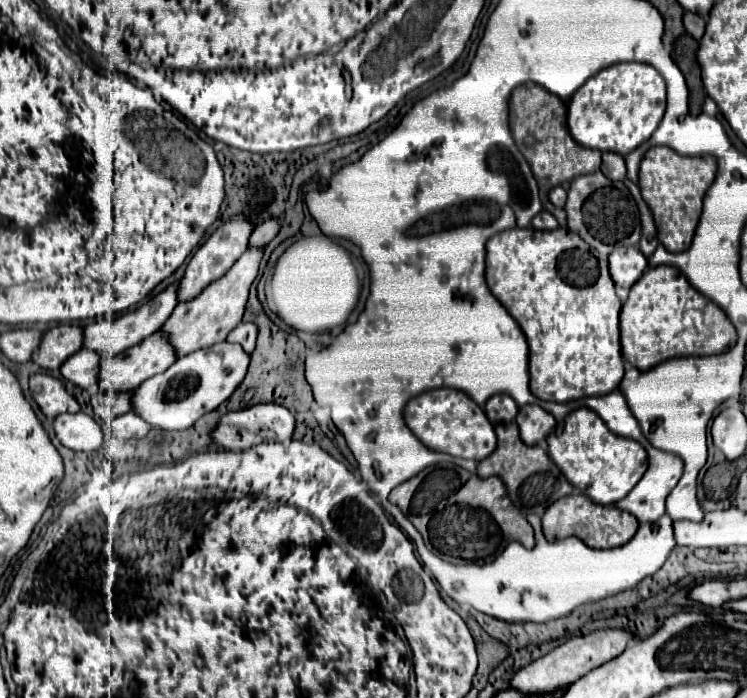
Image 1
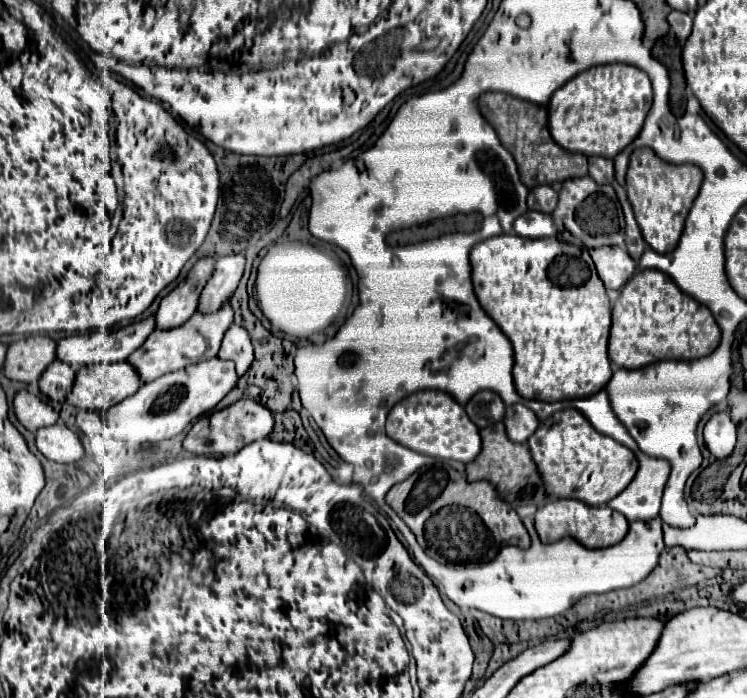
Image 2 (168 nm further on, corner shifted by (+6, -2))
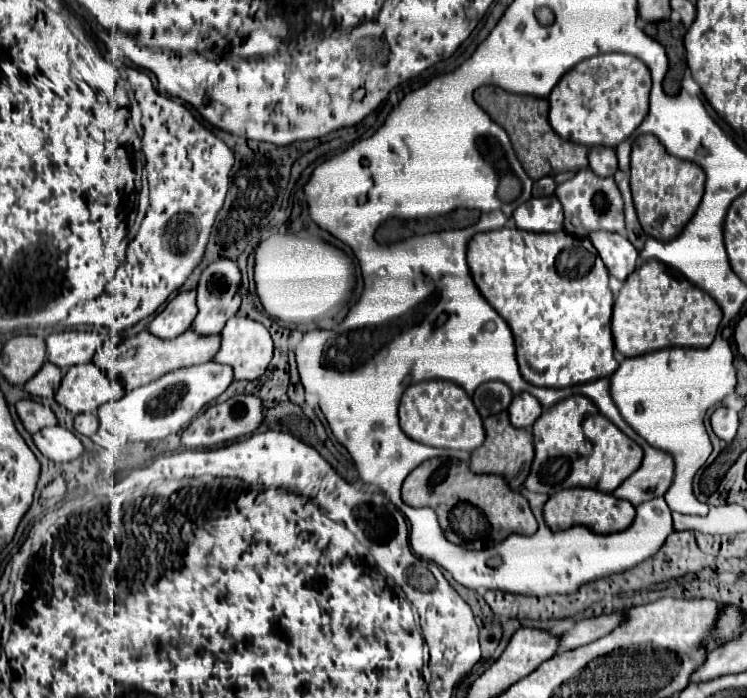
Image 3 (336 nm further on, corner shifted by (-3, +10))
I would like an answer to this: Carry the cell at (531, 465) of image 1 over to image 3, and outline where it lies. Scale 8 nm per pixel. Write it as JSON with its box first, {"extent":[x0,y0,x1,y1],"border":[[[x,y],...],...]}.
{"extent":[471,412,533,490],"border":[[[499,412],[497,416],[489,416],[483,420],[485,424],[485,444],[481,448],[475,448],[471,452],[471,470],[477,474],[499,474],[505,478],[505,482],[513,488],[519,490],[525,482],[525,476],[529,474],[531,462],[533,462],[533,434],[531,430],[525,428],[513,428],[509,424],[509,414]]]}

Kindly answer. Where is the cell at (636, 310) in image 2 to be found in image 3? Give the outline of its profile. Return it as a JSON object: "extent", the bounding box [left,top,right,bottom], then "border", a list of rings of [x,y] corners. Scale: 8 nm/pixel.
{"extent":[611,260,721,356],"border":[[[647,260],[625,280],[615,298],[611,334],[615,350],[623,356],[641,356],[669,346],[707,348],[717,334],[719,322],[721,308],[707,292],[693,286],[681,272],[657,260]]]}

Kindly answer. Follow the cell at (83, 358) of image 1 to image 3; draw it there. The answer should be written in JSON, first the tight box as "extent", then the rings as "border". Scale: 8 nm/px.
{"extent":[23,364,63,398],"border":[[[43,364],[43,368],[23,384],[23,390],[35,398],[53,398],[57,384],[61,384],[61,376],[63,372],[59,368],[53,368],[53,364]]]}

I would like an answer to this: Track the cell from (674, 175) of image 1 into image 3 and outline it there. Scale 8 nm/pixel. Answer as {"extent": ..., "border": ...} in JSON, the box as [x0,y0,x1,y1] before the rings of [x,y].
{"extent":[631,134,705,242],"border":[[[653,134],[637,136],[631,150],[631,194],[639,224],[647,236],[667,242],[681,234],[703,198],[705,172],[693,162],[673,158]]]}

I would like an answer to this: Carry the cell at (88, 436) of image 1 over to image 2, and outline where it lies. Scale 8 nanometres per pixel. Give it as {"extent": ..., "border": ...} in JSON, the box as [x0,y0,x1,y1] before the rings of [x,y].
{"extent":[36,424,84,464],"border":[[[52,424],[40,428],[36,432],[36,446],[46,458],[54,462],[70,464],[84,458],[82,440],[66,424]]]}

